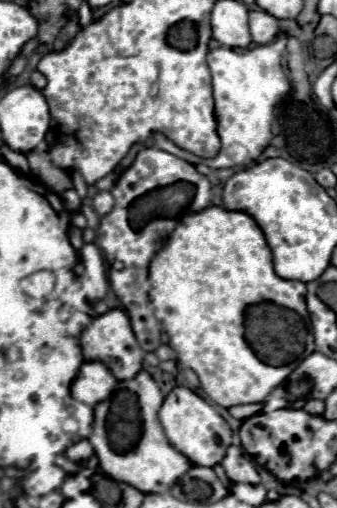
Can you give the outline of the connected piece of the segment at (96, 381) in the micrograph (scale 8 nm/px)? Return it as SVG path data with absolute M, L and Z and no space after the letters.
M85 361L71 385L71 395L87 405L97 405L111 395L117 379L111 369L99 361Z

